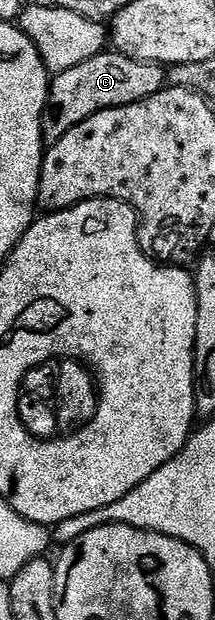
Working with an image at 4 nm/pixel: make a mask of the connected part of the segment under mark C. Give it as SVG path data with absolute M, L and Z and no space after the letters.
M104 51L93 55L93 59L85 59L85 63L77 63L77 67L69 67L69 71L54 74L49 81L47 106L43 112L43 143L50 147L56 145L77 123L85 123L93 115L106 109L121 107L129 103L141 103L141 99L149 99L149 95L157 95L168 84L169 73L164 66L153 62L138 62L114 51Z

